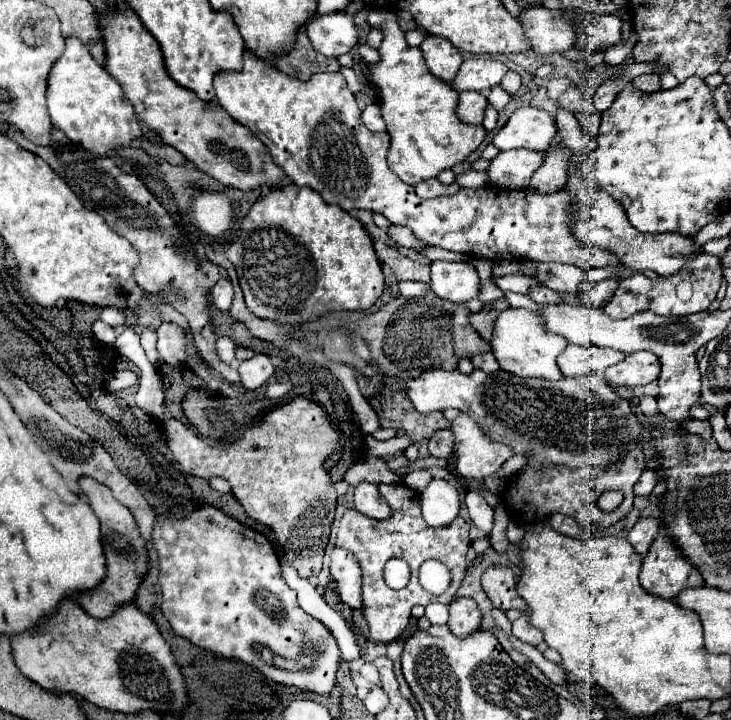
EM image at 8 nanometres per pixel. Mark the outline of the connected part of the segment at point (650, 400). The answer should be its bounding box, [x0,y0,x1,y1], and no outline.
[640,395,659,417]

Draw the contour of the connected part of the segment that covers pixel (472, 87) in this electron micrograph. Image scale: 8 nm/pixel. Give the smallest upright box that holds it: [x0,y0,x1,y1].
[452,57,508,91]

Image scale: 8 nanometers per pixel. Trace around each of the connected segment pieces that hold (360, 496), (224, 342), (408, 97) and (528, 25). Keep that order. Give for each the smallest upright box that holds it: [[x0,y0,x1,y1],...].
[[354,483,392,521],[216,337,236,365],[367,7,486,185],[520,7,578,55]]

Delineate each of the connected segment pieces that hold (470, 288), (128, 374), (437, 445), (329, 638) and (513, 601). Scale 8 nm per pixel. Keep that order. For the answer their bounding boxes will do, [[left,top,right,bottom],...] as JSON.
[[430,261,480,303],[105,370,139,392],[428,429,454,457],[154,505,340,695],[482,565,528,611]]

